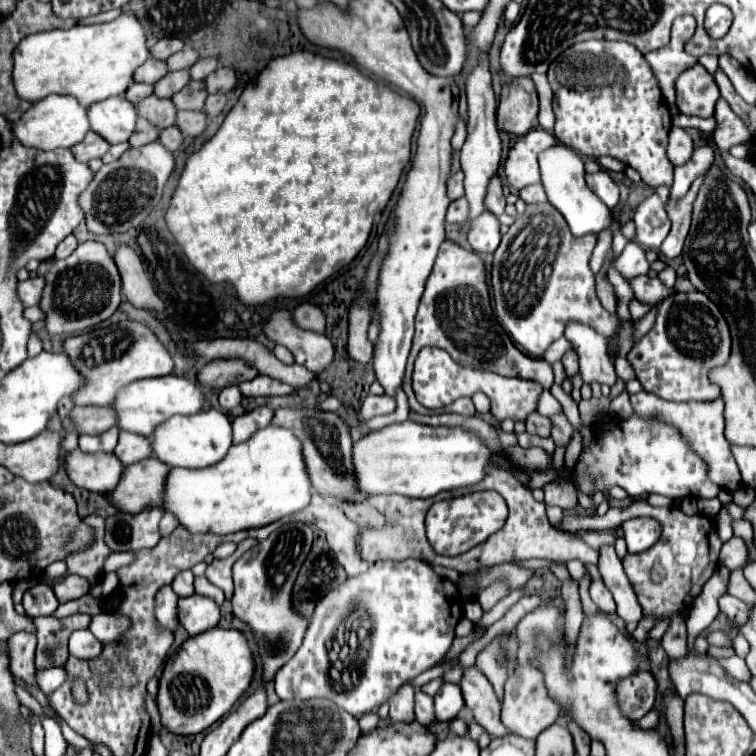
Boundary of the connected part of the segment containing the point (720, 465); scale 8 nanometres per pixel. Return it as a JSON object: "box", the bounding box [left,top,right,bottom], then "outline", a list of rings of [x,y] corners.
{"box":[611,392,741,492],"outline":[[[621,392],[619,396],[615,396],[611,400],[611,418],[613,420],[625,420],[633,414],[633,410],[639,416],[653,416],[657,420],[665,420],[677,428],[681,428],[681,432],[687,436],[687,440],[693,444],[693,450],[709,464],[709,478],[723,490],[727,492],[735,492],[741,486],[741,474],[737,468],[737,462],[731,454],[731,444],[725,440],[725,416],[723,416],[723,400],[713,400],[713,402],[669,402],[659,398],[657,394],[651,392],[637,392],[631,396],[629,402],[629,394]]]}

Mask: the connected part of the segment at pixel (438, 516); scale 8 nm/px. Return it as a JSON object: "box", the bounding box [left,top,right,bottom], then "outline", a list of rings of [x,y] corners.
{"box":[427,492,507,556],"outline":[[[475,492],[475,494],[465,494],[457,496],[451,500],[441,500],[431,506],[427,512],[427,538],[431,546],[435,548],[437,554],[447,554],[447,556],[457,556],[467,552],[469,548],[485,542],[491,534],[499,532],[507,520],[507,504],[505,500],[493,492]]]}

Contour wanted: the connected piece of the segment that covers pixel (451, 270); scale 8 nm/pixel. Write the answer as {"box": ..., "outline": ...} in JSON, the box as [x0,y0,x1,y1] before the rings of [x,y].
{"box":[403,240,553,414],"outline":[[[449,240],[439,248],[431,276],[427,278],[425,294],[415,320],[415,338],[407,362],[403,390],[409,398],[409,408],[417,414],[435,414],[421,404],[417,404],[412,388],[413,360],[417,358],[423,346],[439,346],[447,350],[455,362],[463,366],[475,366],[483,370],[497,372],[501,376],[519,376],[525,380],[539,382],[543,388],[553,386],[553,368],[543,358],[531,358],[513,346],[507,332],[499,326],[489,298],[489,288],[485,282],[483,260]]]}

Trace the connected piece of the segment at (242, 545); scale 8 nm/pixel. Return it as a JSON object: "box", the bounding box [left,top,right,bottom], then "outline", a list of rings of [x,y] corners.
{"box":[207,540,257,598],"outline":[[[243,540],[237,544],[237,550],[229,556],[229,558],[223,558],[223,560],[213,560],[209,566],[207,566],[207,580],[215,586],[219,586],[227,598],[233,596],[233,578],[231,578],[231,566],[233,562],[243,554],[247,552],[253,544],[257,544],[257,540]]]}

